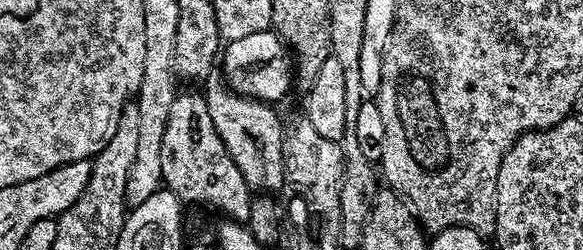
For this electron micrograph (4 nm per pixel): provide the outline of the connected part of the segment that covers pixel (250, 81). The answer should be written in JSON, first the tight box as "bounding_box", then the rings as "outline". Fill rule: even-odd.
{"bounding_box":[222,28,294,103],"outline":[[[271,28],[254,31],[242,39],[227,42],[222,49],[222,76],[235,93],[259,101],[277,103],[294,85],[294,57]],[[224,65],[224,69],[223,69]]]}

